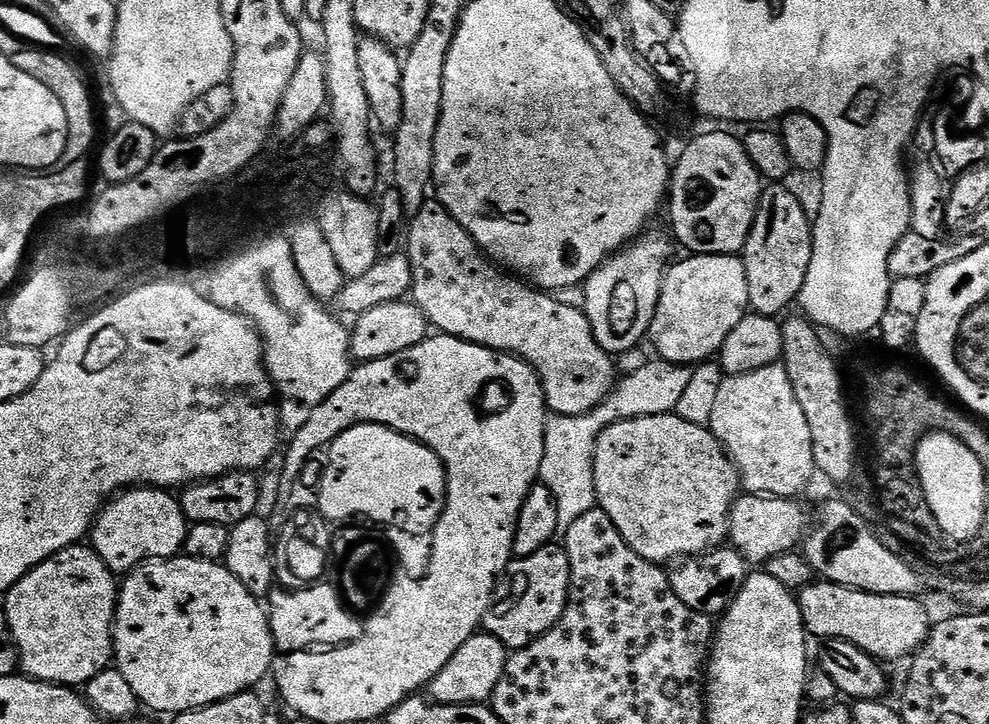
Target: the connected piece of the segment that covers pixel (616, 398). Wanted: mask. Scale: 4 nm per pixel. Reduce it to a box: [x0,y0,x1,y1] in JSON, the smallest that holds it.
[538,358,692,537]

